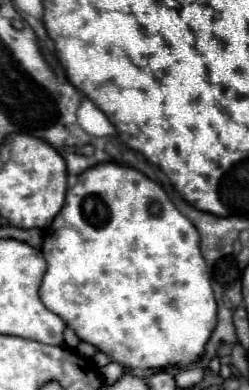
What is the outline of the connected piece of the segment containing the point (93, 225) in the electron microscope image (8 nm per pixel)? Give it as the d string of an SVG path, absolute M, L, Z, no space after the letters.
M106 161L104 165L94 165L92 169L86 169L84 173L80 173L78 183L66 191L66 203L62 211L54 217L52 225L44 233L42 255L48 263L48 269L40 285L40 299L52 313L60 315L66 321L66 325L72 327L82 341L92 343L94 347L98 347L102 353L106 353L112 361L120 363L122 367L164 369L168 365L190 365L202 355L208 343L208 337L212 335L212 329L216 327L216 301L214 301L206 261L200 253L198 243L200 243L200 235L196 233L196 227L174 207L166 191L156 181L148 179L134 167L128 167L122 163Z

